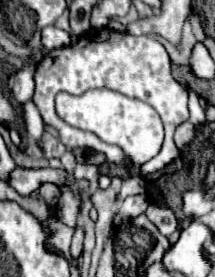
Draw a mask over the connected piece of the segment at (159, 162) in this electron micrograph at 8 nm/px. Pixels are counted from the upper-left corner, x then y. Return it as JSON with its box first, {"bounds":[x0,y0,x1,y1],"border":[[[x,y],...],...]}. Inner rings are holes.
{"bounds":[34,27,188,173],"border":[[[108,27],[104,29],[92,29],[88,31],[88,35],[80,37],[76,45],[66,45],[60,49],[52,49],[48,51],[42,61],[36,67],[34,73],[34,81],[36,81],[36,93],[34,93],[34,103],[44,119],[46,125],[54,127],[60,135],[60,141],[72,151],[76,147],[88,147],[94,151],[100,151],[108,157],[110,163],[122,165],[126,161],[124,151],[116,145],[108,145],[102,139],[98,139],[94,133],[86,133],[82,129],[76,129],[72,125],[68,125],[66,121],[62,121],[56,115],[54,109],[54,97],[60,91],[66,91],[70,95],[82,95],[92,87],[108,87],[112,91],[120,91],[128,97],[146,101],[148,105],[152,105],[162,123],[164,123],[164,143],[162,149],[156,157],[152,157],[148,163],[144,163],[144,173],[156,173],[160,171],[164,165],[168,165],[170,161],[174,161],[180,151],[174,145],[174,129],[188,121],[188,87],[178,83],[172,77],[172,69],[170,69],[170,57],[166,53],[166,49],[162,47],[162,43],[158,43],[154,37],[150,35],[140,35],[134,37],[130,33],[120,33],[120,31],[112,31]]]}

